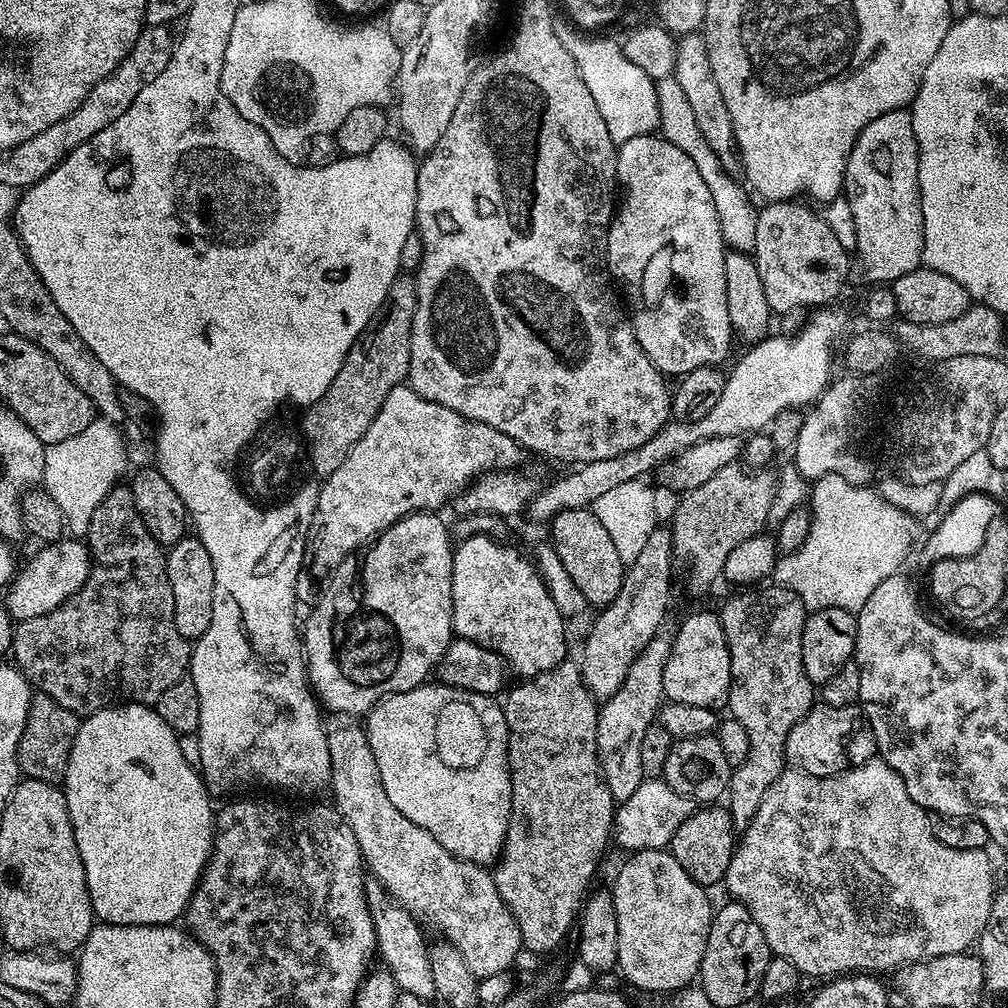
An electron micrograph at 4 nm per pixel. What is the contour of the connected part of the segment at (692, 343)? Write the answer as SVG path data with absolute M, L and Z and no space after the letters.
M649 134L619 145L616 175L623 191L624 188L628 191L628 197L625 200L623 197L608 230L608 271L625 284L623 295L626 300L628 295L632 303L630 319L642 350L646 350L656 368L672 378L695 368L723 365L734 341L726 306L726 245L718 226L714 198L710 198L710 189L702 182L702 174L698 174L694 162L676 144L665 140L663 135Z

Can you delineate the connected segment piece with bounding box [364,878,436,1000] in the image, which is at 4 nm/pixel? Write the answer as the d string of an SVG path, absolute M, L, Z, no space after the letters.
M375 878L365 879L364 893L370 918L374 922L378 956L379 959L384 959L383 967L391 972L399 991L414 994L423 1000L432 1000L436 996L436 987L428 957L429 941L424 940L425 929L421 921L411 916Z

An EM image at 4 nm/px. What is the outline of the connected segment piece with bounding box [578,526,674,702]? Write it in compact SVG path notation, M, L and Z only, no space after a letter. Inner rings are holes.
M657 526L646 538L646 546L642 546L638 558L627 565L622 590L618 590L618 598L603 609L604 612L592 624L592 630L584 640L584 657L579 657L580 672L584 676L584 684L596 697L597 701L605 702L618 690L626 678L631 664L638 658L640 652L661 631L664 615L668 612L668 599L672 596L672 534L667 527Z

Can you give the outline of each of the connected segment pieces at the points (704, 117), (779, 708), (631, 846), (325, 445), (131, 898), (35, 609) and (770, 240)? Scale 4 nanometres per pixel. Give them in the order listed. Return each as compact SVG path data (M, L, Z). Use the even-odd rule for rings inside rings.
M699 31L683 33L676 42L675 78L678 86L686 94L690 106L694 109L694 118L698 122L698 130L706 137L706 142L718 154L725 170L735 173L741 167L740 153L734 138L734 126L730 122L730 110L726 110L726 102L722 102L722 90L718 90L718 82L714 82L714 70L710 70L710 54Z
M756 586L751 590L740 590L737 596L732 596L724 604L724 609L719 609L718 615L724 633L726 634L726 642L730 650L730 658L732 659L732 689L728 691L728 702L726 705L727 711L730 710L731 719L742 722L742 726L746 726L746 735L750 737L750 754L746 758L746 762L742 762L742 766L735 769L732 773L731 780L728 781L728 790L726 793L726 804L732 815L732 819L737 827L747 827L749 821L752 820L757 808L762 802L762 798L766 794L766 790L774 782L778 782L778 778L786 771L786 761L784 759L784 751L786 750L786 740L790 734L790 730L797 724L813 706L814 686L810 682L810 678L806 678L806 670L802 666L802 630L804 629L804 618L806 611L803 603L788 587L771 586L772 588L764 588L765 586Z
M662 778L643 780L638 790L614 814L614 840L628 852L642 849L665 849L675 836L675 831L697 810L697 803L689 796L678 794Z
M401 274L384 299L376 317L364 329L356 345L346 354L342 370L330 382L330 390L322 394L318 406L310 406L312 416L308 416L308 450L312 468L327 478L346 462L350 450L370 430L370 422L378 418L382 402L390 390L401 387L408 379L410 370L410 338L414 326L414 314L418 306L416 281L411 275Z
M118 704L111 708L103 708L92 715L83 717L80 729L74 738L74 746L70 750L68 769L62 781L62 791L68 803L68 817L74 830L74 838L78 842L78 850L82 858L82 866L86 870L88 893L92 903L92 914L97 921L105 924L121 924L122 926L146 926L147 924L172 924L188 911L188 903L208 857L212 855L214 839L214 807L208 801L210 795L201 773L182 758L180 736L156 713L155 707L147 704Z
M61 538L41 548L44 549L25 568L23 565L15 573L7 589L9 590L6 597L8 614L13 621L19 622L38 618L42 614L50 614L50 610L54 610L71 596L78 594L78 590L82 590L92 569L92 554L88 551L87 543L83 539Z
M774 200L765 203L756 213L758 234L754 259L758 266L758 278L762 278L762 290L766 290L766 302L772 307L773 313L792 312L795 308L812 308L828 306L844 288L844 279L848 276L849 249L834 238L830 226L826 226L823 215L819 211L811 212L804 202L791 200Z

